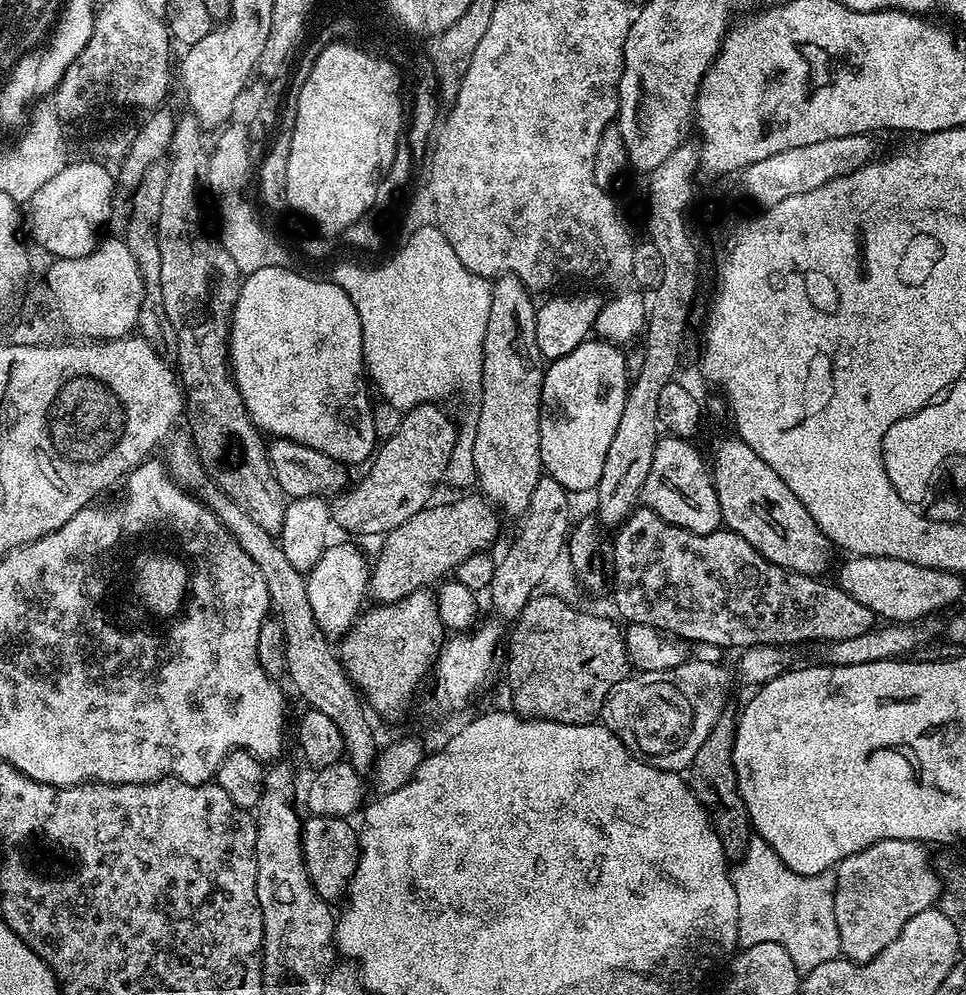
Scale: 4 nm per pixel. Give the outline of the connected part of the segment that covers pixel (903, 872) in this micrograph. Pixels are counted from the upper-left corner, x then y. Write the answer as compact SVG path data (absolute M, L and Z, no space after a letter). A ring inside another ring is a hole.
M883 840L882 842L874 842L866 850L860 850L858 854L852 854L850 858L840 861L834 869L836 878L836 893L834 894L834 922L838 922L838 938L840 939L840 951L843 959L853 960L856 964L865 964L874 959L878 954L882 954L882 950L886 950L886 946L890 946L890 942L894 942L894 938L898 938L898 934L902 934L902 926L906 926L906 922L910 922L910 918L914 918L914 914L922 914L922 910L937 907L942 891L940 876L936 873L936 866L933 857L928 857L929 849L918 840Z

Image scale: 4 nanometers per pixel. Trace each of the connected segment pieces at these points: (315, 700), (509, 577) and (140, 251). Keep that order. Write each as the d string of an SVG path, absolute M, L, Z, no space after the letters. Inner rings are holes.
M177 435L169 439L166 444L166 467L169 476L182 488L198 494L204 505L216 515L222 526L237 540L238 546L246 552L257 564L266 582L271 607L275 615L284 626L286 638L286 680L296 687L296 692L308 703L309 709L326 714L342 730L346 760L361 774L367 773L375 765L378 755L376 736L372 733L372 724L368 721L369 713L366 711L365 701L362 699L357 687L348 679L344 665L340 663L339 655L330 645L329 637L324 635L318 622L314 622L314 610L310 610L308 597L308 582L305 573L294 570L282 554L279 539L273 533L262 530L238 502L234 502L221 488L211 483L198 458L196 448L187 435ZM277 612L277 613L276 613ZM365 712L365 713L364 713ZM368 715L368 716L367 716Z
M547 474L541 475L538 486L534 486L530 506L522 517L524 525L521 526L516 541L509 546L508 553L504 557L499 557L495 561L490 594L492 608L501 621L515 621L526 606L526 602L537 595L545 573L565 555L570 533L568 495L568 491Z
M158 162L154 167L146 172L140 187L135 189L132 198L132 217L128 220L128 225L124 228L122 239L124 245L130 250L130 254L136 256L136 261L140 267L140 273L144 279L144 297L142 306L138 314L136 328L139 335L158 355L165 358L175 357L178 338L174 334L174 326L170 326L170 318L166 318L166 310L162 306L162 258L158 250L158 238L156 237L156 223L158 214L162 214L162 192L166 190L166 174L168 165Z

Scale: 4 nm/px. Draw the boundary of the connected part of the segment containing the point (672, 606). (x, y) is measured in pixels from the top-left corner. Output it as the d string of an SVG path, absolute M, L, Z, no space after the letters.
M643 506L631 512L615 532L612 596L628 624L654 626L692 644L714 642L714 646L725 650L743 650L759 644L793 646L807 640L842 642L859 638L877 627L878 618L870 606L862 606L862 602L843 592L835 583L827 584L827 579L803 576L770 562L736 532L717 530L710 534L694 534L666 522L654 510Z

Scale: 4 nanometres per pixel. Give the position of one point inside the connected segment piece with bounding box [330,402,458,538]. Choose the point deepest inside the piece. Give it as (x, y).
(408, 466)

